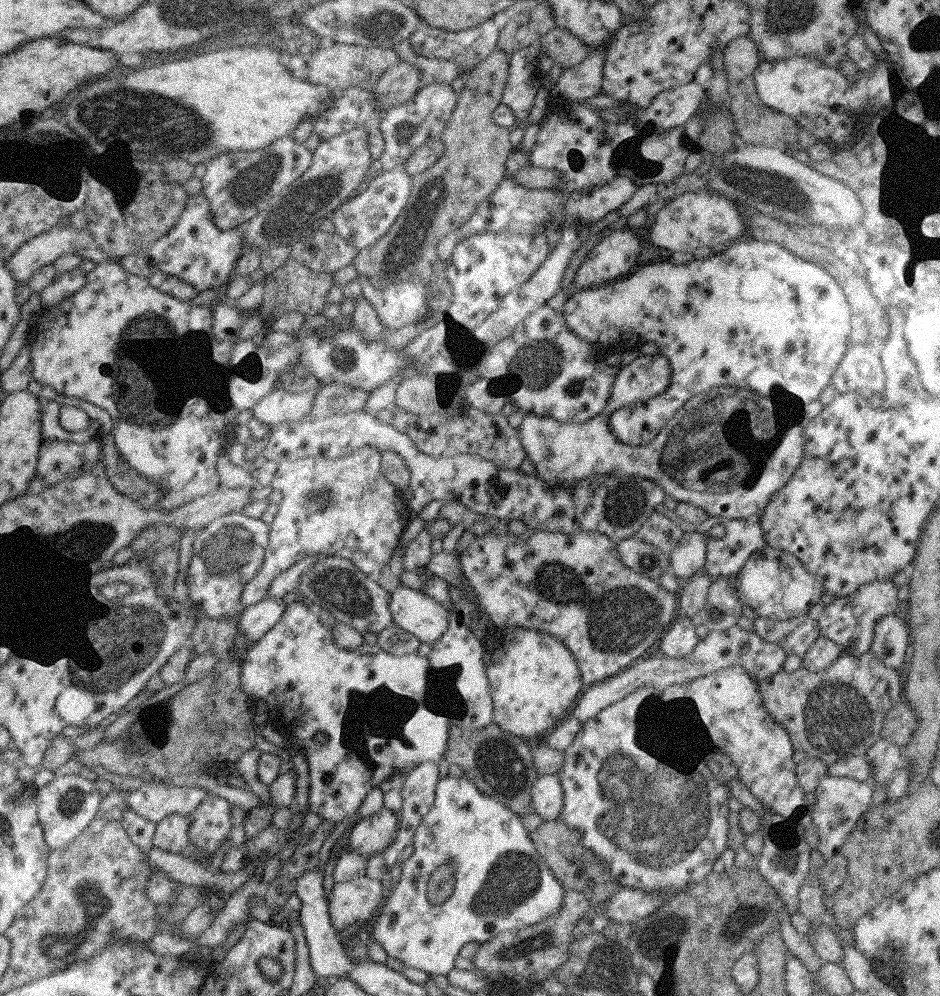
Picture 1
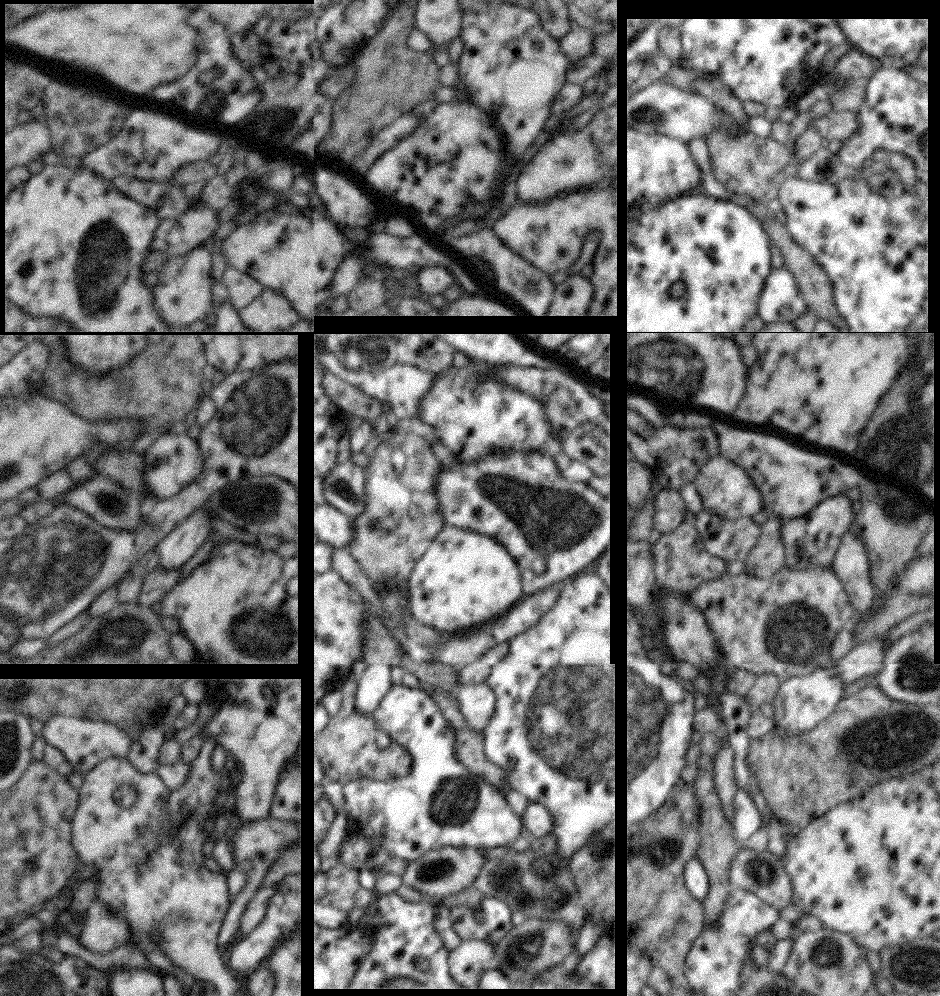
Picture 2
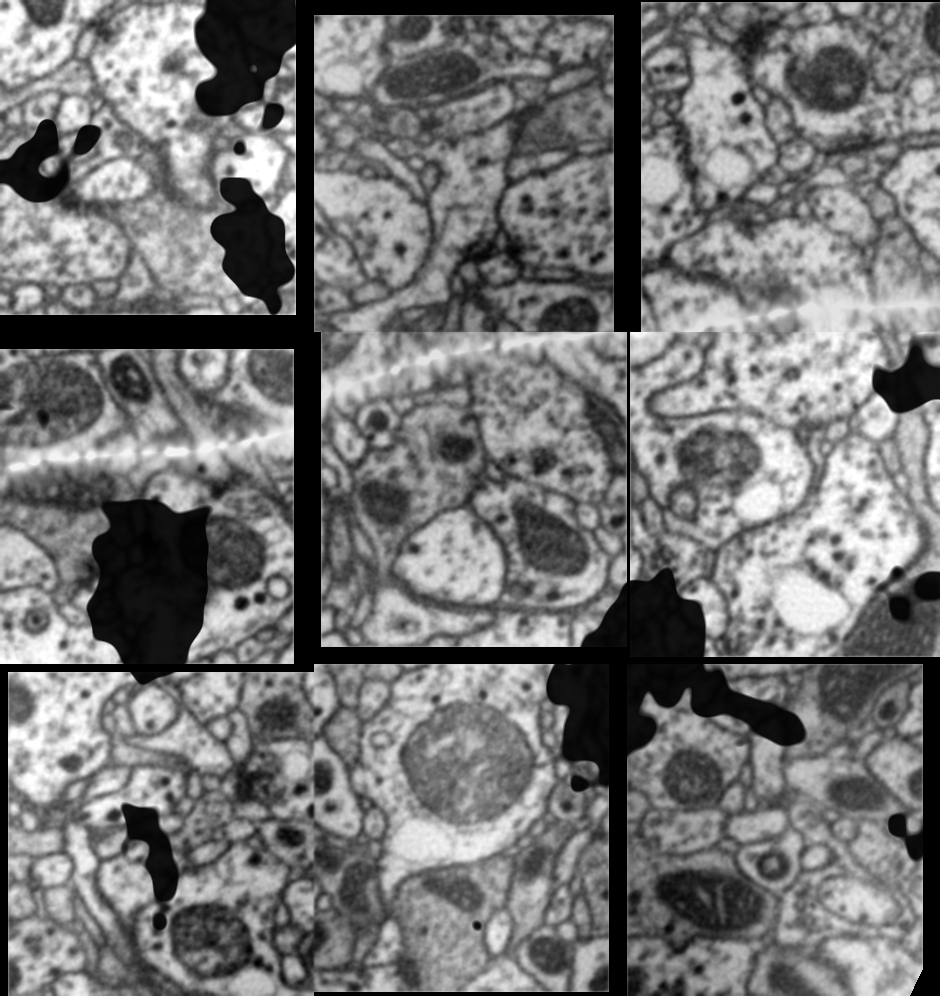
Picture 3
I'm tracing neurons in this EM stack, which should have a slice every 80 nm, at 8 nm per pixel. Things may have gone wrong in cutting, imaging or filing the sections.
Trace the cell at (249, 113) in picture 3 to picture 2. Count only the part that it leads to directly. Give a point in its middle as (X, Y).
(177, 236)

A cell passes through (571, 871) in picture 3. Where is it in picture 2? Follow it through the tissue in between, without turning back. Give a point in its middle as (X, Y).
(726, 784)

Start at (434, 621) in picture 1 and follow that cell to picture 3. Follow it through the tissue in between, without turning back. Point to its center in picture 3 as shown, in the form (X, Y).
(348, 441)

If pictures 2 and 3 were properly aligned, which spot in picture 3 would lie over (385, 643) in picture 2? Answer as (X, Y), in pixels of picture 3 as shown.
(353, 583)

